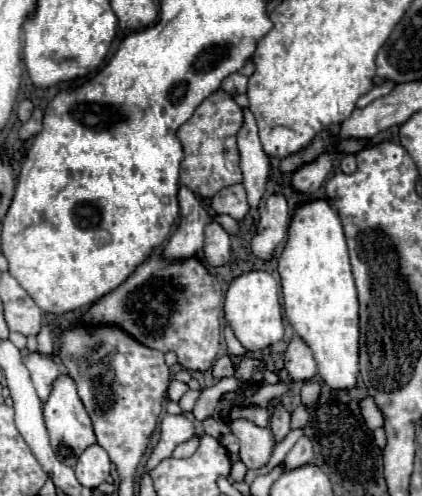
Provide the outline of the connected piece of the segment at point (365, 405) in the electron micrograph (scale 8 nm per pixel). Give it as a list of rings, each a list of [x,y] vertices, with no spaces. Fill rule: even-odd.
[[[368,397],[366,401],[362,401],[362,415],[366,417],[366,425],[370,425],[372,431],[384,425],[384,417],[382,417],[382,413],[376,407],[376,403],[374,403],[372,397]]]

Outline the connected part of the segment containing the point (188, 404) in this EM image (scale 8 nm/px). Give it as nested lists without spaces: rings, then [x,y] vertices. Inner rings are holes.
[[[200,389],[200,391],[186,391],[186,393],[180,397],[180,407],[184,409],[184,413],[190,413],[190,411],[192,411],[194,401],[198,399],[200,393],[202,393],[202,389]]]

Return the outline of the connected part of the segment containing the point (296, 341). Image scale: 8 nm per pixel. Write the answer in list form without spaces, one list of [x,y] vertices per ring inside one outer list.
[[[298,335],[290,341],[284,353],[284,367],[294,381],[310,381],[316,375],[314,355]]]

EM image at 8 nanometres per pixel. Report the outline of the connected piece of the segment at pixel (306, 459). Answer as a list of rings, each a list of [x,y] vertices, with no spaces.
[[[300,437],[298,443],[288,451],[288,455],[284,457],[282,461],[282,467],[286,471],[290,469],[296,469],[296,467],[302,467],[302,465],[308,465],[312,459],[312,445],[310,445],[310,439],[308,437]]]

